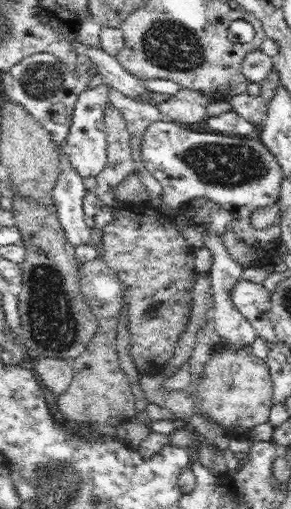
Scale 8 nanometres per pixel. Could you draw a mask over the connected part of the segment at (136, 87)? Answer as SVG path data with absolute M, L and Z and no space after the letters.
M76 43L80 53L90 56L92 65L97 68L98 73L102 74L104 81L126 95L126 97L132 97L132 99L138 99L138 101L146 101L150 97L151 91L148 90L148 86L144 86L144 82L135 75L128 73L117 60L117 56L108 55L101 47L89 47L89 45L83 45Z

